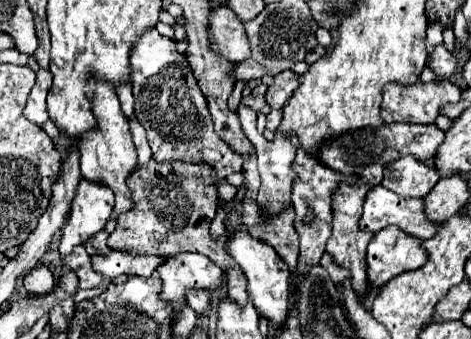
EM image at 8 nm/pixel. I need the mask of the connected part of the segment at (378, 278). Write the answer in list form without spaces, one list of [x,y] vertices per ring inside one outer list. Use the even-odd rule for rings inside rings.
[[[385,227],[375,233],[367,247],[367,273],[371,287],[383,287],[395,275],[423,267],[425,263],[427,251],[423,251],[423,241],[413,235],[403,235],[399,227]]]

